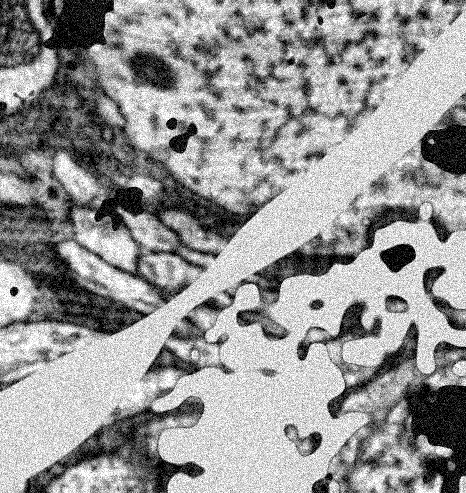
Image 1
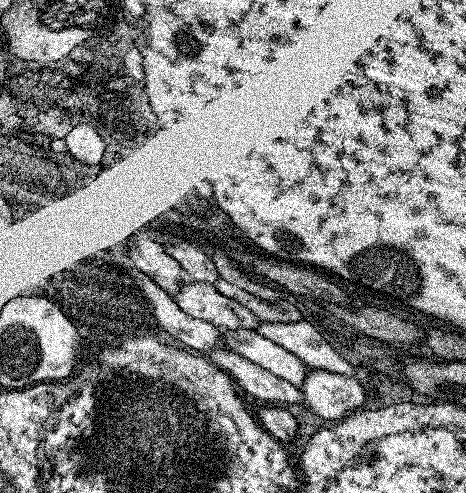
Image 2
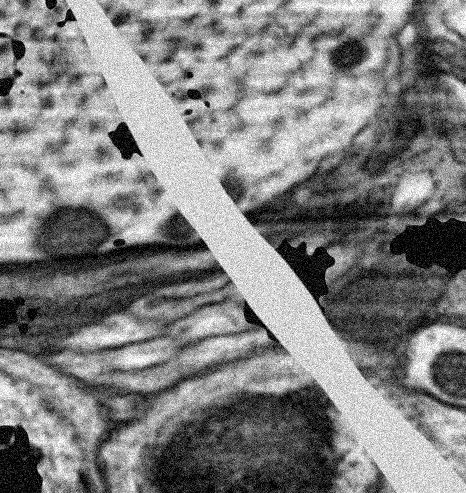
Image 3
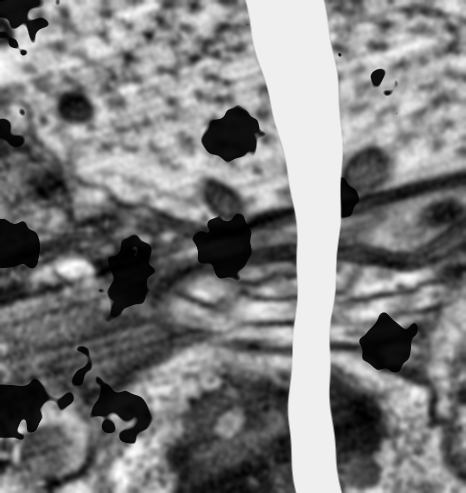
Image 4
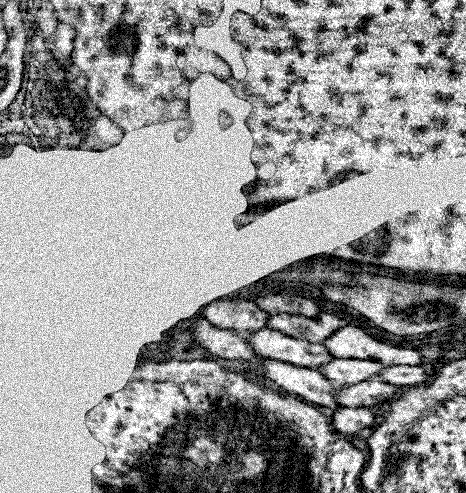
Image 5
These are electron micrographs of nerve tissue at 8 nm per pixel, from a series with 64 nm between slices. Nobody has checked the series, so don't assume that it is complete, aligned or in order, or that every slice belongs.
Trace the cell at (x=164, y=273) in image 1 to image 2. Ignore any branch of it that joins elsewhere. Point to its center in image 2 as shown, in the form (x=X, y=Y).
(x=202, y=301)

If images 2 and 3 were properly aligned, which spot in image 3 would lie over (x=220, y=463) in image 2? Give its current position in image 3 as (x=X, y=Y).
(x=163, y=472)

